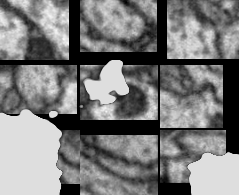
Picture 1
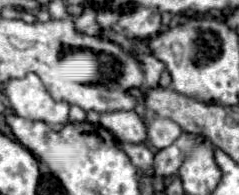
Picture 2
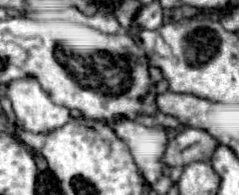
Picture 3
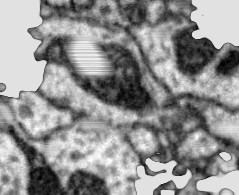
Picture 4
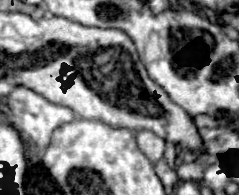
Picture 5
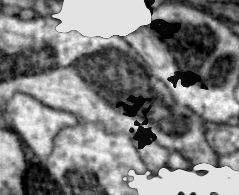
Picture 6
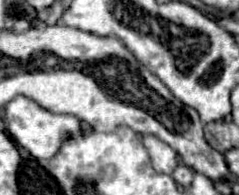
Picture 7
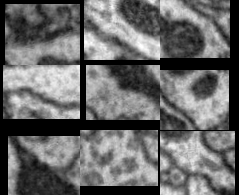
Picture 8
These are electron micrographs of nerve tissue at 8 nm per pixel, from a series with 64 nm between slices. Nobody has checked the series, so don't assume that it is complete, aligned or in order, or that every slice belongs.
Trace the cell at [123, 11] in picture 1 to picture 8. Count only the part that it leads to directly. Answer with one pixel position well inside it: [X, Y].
[55, 143]

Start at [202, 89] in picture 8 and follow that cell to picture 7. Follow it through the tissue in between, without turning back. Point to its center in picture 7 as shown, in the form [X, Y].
[202, 65]

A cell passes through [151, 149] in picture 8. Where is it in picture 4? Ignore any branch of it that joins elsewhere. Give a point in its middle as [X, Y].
[142, 138]

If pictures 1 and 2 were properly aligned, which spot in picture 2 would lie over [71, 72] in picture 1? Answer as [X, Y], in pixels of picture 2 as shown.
[234, 154]

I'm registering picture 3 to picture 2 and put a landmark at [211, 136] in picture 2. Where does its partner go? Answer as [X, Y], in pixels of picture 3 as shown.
[212, 134]

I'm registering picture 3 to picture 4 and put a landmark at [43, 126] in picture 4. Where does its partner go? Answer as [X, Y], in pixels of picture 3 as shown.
[43, 127]

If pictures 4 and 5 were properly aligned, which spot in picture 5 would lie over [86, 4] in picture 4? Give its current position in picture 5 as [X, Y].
[85, 8]

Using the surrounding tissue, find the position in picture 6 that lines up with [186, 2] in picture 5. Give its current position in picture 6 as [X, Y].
[185, 0]

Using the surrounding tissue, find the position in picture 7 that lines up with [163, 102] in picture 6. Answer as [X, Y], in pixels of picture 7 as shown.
[161, 99]

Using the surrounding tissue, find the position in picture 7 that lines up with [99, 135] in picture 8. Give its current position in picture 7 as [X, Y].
[98, 145]

